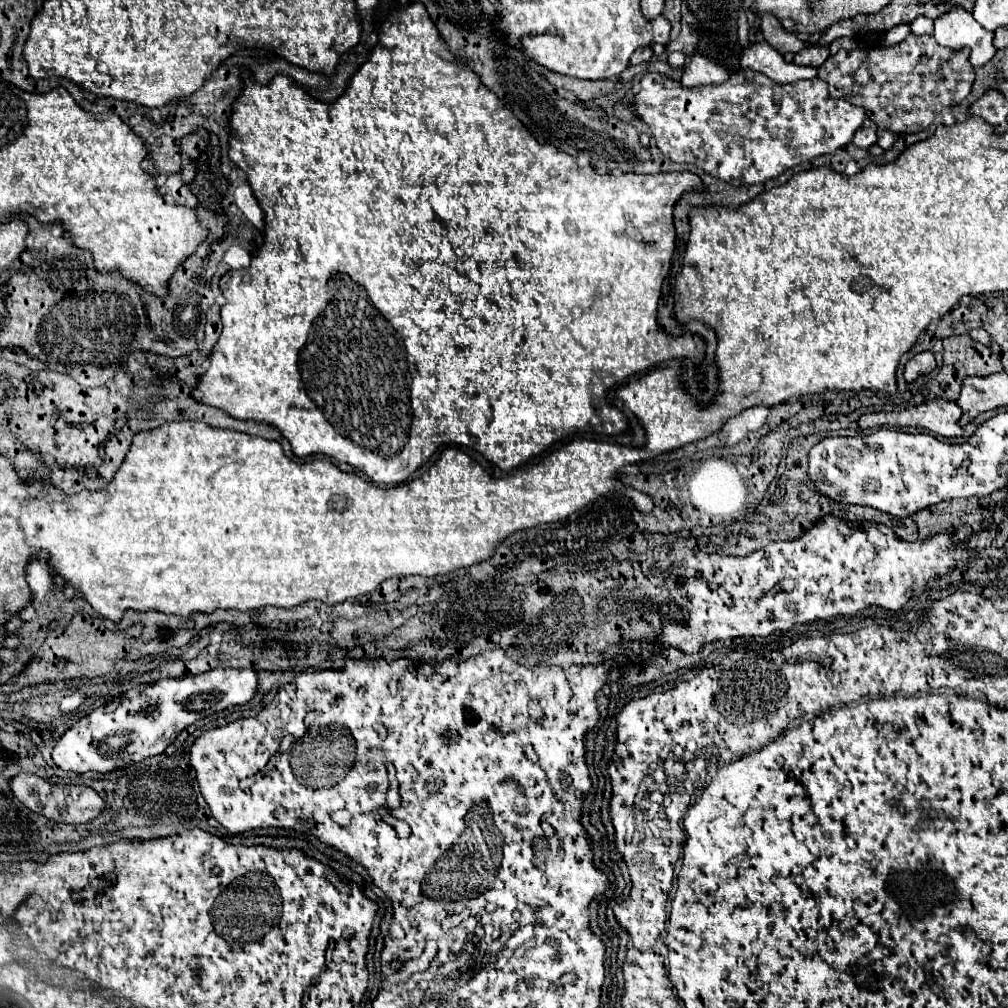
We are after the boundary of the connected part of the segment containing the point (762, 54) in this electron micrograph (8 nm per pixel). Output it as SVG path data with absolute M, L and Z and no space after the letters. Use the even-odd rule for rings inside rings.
M755 42L743 48L739 54L739 66L761 72L771 80L783 82L783 84L817 76L815 66L799 66L793 62L785 62L782 54L767 42Z

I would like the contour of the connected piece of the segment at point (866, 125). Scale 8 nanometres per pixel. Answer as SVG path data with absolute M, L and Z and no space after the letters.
M865 118L865 122L863 122L863 126L855 132L855 138L853 138L853 144L857 146L857 148L869 148L871 144L875 144L875 140L877 140L877 126L869 120L869 118Z

